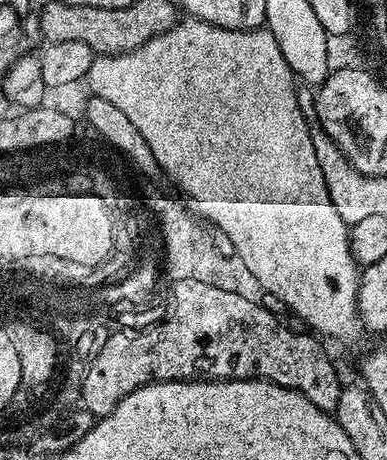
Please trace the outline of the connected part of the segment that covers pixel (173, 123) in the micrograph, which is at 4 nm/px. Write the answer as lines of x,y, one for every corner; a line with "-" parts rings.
185,17
163,34
139,45
134,51
122,55
97,55
87,76
88,83
93,95
103,97
103,101
111,101
111,105
117,106
130,119
131,125
135,125
135,129
143,133
143,141
147,141
158,168
162,172
166,171
197,202
198,209
229,238
229,243
233,246
230,248
241,258
243,265
247,265
251,273
255,273
255,278
258,279
266,296
274,295
283,306
290,307
306,323
304,326
310,332
326,340
357,339
363,335
361,321
357,317
357,290
361,276
359,264
355,261
349,244
350,226
339,217
338,210
328,196
327,185
324,183
323,173
320,172
315,157
315,148
311,143
311,125
304,119
296,101
298,84
279,49
279,41
275,41
269,30
232,31
226,27
213,27
202,19

